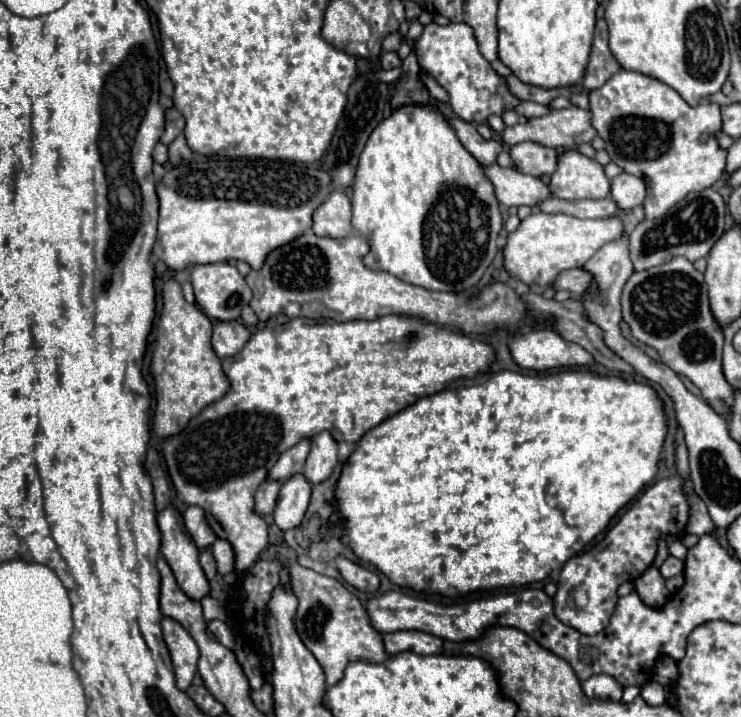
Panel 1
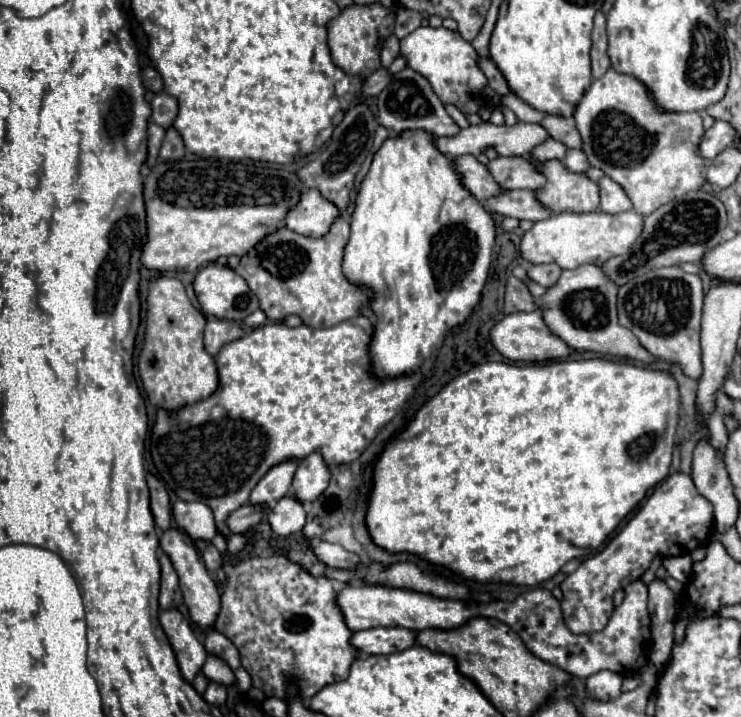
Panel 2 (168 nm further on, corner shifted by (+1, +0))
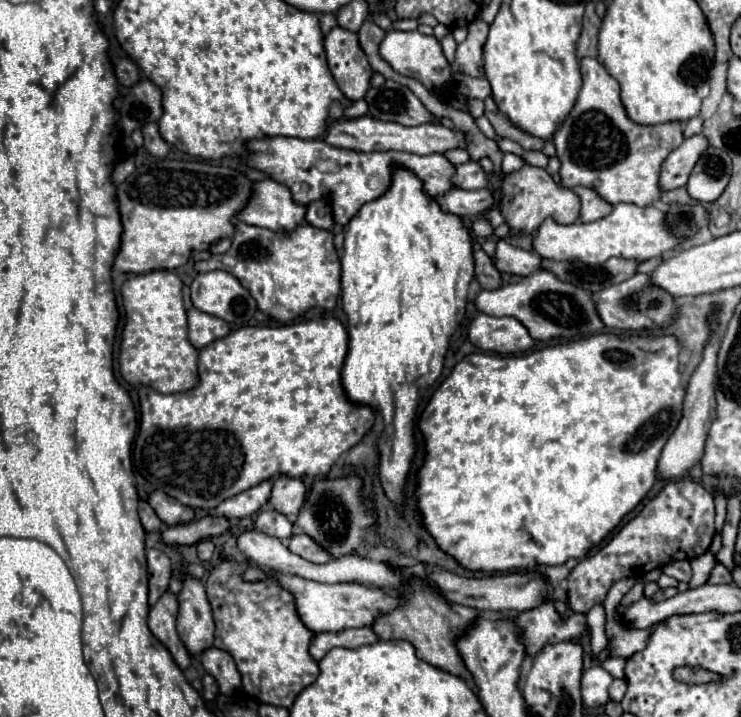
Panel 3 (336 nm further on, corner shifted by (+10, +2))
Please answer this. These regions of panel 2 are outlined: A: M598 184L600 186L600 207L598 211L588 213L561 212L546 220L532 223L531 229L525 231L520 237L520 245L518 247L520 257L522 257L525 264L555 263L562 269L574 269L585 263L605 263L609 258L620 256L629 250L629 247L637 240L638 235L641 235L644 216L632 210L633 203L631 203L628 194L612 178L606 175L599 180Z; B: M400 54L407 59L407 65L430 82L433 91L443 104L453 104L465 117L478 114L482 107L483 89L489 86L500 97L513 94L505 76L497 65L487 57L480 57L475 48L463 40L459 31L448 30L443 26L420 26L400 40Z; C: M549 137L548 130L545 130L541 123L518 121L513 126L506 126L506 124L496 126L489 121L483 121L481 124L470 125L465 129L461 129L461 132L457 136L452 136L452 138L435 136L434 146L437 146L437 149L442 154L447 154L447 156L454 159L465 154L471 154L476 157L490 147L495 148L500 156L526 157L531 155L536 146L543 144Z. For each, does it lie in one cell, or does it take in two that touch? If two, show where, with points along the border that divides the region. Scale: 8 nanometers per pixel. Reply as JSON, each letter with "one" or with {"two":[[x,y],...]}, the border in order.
{"A":{"two":[[599,210],[607,213],[631,210]]},"B":{"two":[[479,56],[478,65],[488,83]]},"C":"one"}

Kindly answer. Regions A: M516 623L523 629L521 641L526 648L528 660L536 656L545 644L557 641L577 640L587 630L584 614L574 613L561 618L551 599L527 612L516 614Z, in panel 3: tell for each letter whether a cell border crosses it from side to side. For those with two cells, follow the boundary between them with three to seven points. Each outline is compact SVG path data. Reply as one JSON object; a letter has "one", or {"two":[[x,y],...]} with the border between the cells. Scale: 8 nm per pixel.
{"A":"one"}

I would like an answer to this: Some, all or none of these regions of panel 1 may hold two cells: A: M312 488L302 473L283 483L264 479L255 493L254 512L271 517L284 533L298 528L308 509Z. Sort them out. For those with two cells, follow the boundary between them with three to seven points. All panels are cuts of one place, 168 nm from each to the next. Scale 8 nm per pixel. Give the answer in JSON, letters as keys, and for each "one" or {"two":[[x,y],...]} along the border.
{"A":{"two":[[281,483],[276,500],[271,516]]}}

